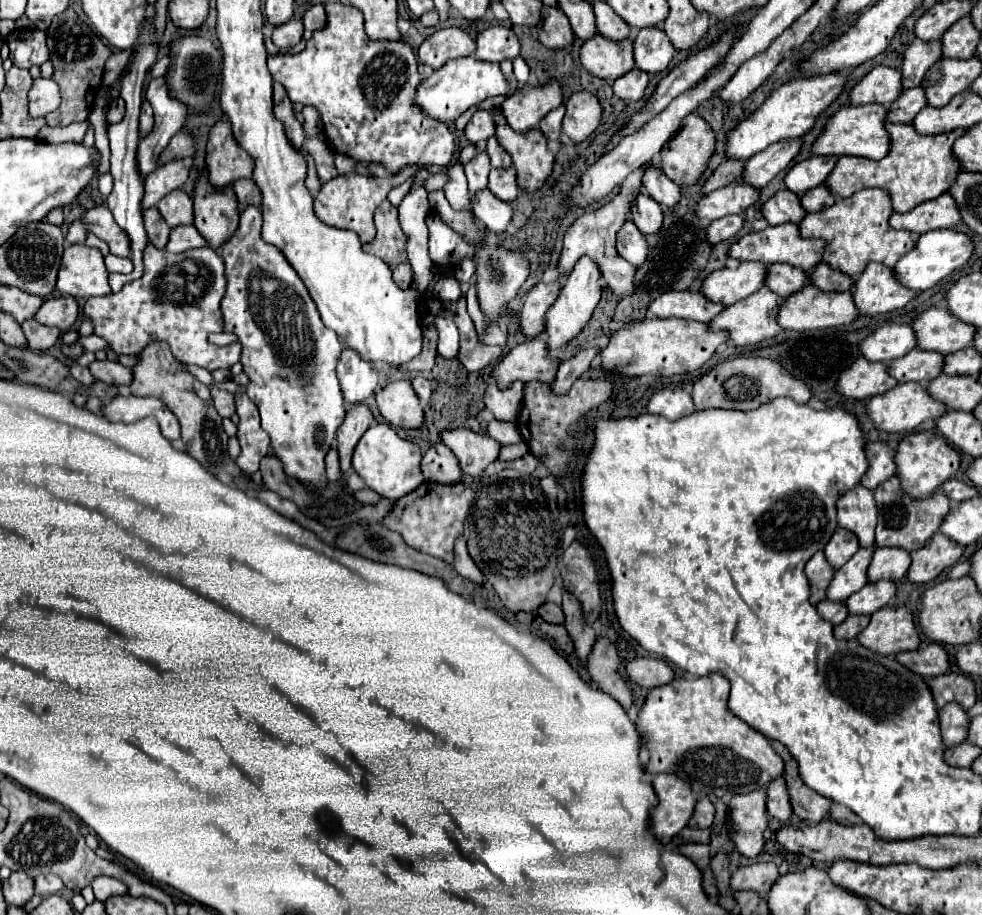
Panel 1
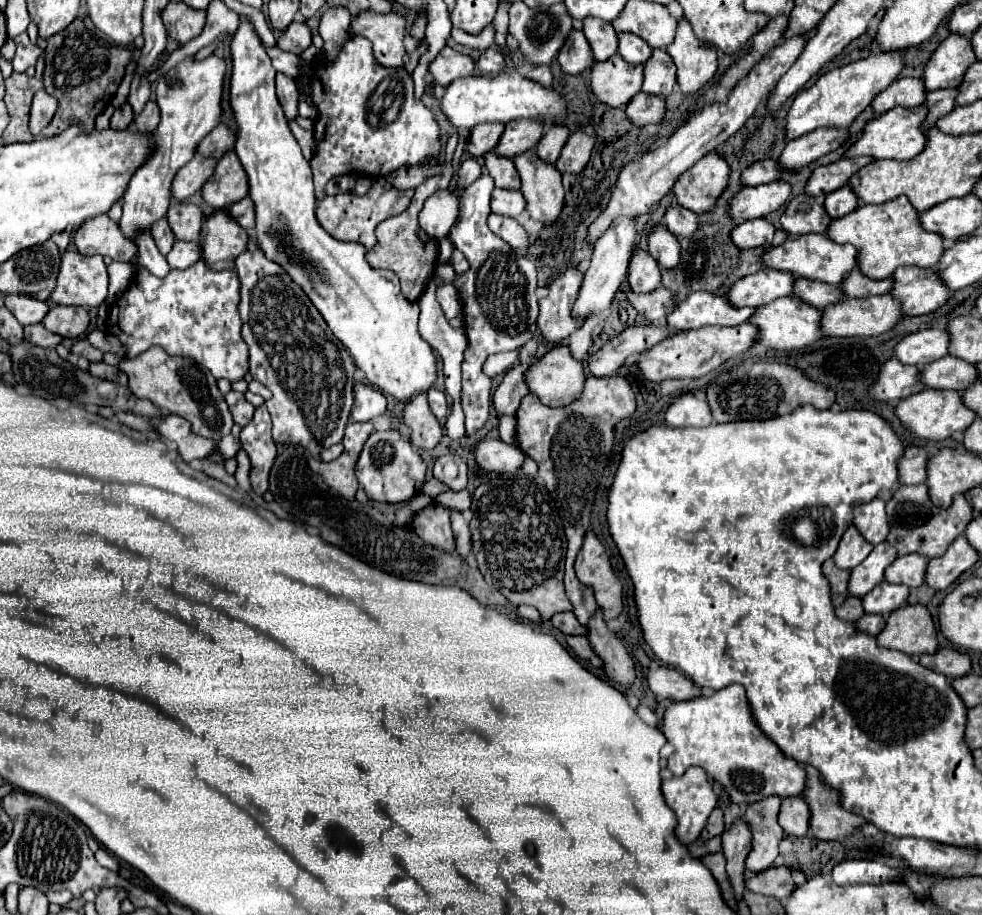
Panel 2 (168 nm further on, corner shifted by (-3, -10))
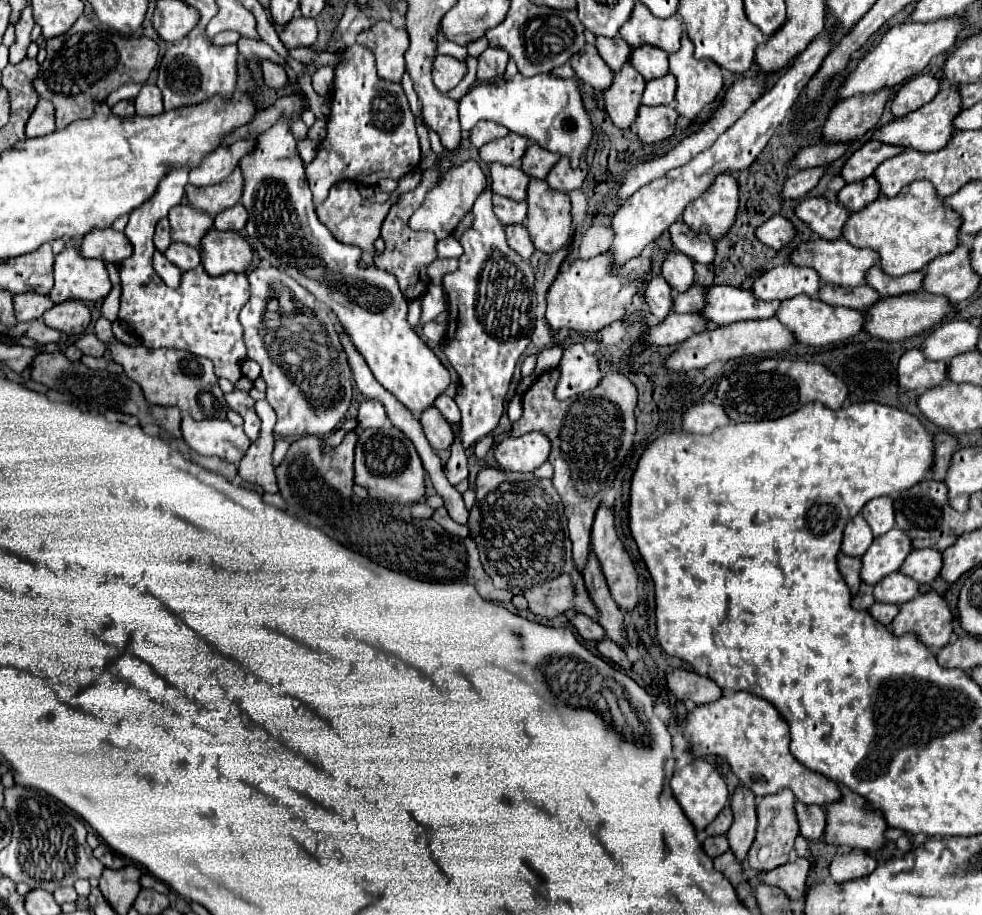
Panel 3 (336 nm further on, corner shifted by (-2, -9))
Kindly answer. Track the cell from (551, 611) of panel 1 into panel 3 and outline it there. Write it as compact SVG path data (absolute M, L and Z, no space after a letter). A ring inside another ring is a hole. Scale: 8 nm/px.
M566 611L566 619L572 623L572 627L588 641L602 641L604 639L604 629L590 617L576 613L576 611Z

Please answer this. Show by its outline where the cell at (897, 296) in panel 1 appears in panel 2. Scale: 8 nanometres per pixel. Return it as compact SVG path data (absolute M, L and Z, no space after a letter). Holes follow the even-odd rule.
M901 266L897 268L893 278L895 288L891 290L891 294L903 302L903 312L907 316L935 312L953 294L951 290L947 290L935 268Z

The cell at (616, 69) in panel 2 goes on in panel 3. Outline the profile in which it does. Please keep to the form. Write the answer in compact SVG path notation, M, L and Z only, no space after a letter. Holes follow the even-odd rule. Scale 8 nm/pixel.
M626 61L626 65L618 73L614 73L612 85L602 91L602 97L606 111L616 127L624 129L634 123L636 109L642 101L644 85L644 77L632 67L630 61Z

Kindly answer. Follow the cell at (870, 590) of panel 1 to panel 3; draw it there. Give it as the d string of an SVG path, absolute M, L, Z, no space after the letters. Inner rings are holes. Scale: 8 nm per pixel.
M890 573L878 585L874 585L876 603L892 603L902 605L918 595L918 583L902 573Z

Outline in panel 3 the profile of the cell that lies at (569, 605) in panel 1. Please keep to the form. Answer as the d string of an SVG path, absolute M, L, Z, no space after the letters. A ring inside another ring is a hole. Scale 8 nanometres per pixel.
M556 369L538 377L538 381L522 395L522 417L512 423L510 435L524 435L530 431L540 431L550 439L552 451L548 461L554 467L552 485L558 491L564 511L568 517L568 531L572 541L574 567L582 573L588 561L590 531L594 513L610 489L614 475L618 473L624 457L632 449L632 439L636 431L636 387L628 377L620 373L606 373L600 385L568 401L558 401L554 397Z

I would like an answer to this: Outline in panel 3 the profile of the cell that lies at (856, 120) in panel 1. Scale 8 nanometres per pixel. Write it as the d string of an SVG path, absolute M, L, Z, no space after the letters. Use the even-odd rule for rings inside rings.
M942 85L940 93L926 105L922 105L920 109L894 119L892 123L876 129L876 133L872 135L874 141L882 141L886 145L896 145L902 149L916 149L916 151L938 151L942 149L948 139L952 137L952 119L956 117L956 113L960 111L960 95L956 91L956 85Z

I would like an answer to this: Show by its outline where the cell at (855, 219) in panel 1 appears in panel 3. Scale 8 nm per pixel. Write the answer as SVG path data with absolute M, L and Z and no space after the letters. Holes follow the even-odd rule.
M914 181L898 193L898 197L878 197L862 211L852 213L842 229L842 237L854 247L870 247L878 251L882 271L898 277L902 273L922 271L928 261L938 255L952 253L958 245L958 215L942 205L928 181Z

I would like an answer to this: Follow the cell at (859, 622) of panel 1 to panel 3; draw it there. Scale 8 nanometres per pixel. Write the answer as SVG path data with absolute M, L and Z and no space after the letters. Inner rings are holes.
M874 603L870 609L868 609L868 613L878 621L878 623L882 623L882 625L890 625L892 623L892 619L898 615L898 607L896 605L886 605L886 603Z

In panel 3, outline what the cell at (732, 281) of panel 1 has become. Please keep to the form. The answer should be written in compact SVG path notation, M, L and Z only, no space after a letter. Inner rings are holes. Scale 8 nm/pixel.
M782 265L756 277L750 289L754 297L764 301L784 301L800 293L816 297L820 289L820 277L810 267Z

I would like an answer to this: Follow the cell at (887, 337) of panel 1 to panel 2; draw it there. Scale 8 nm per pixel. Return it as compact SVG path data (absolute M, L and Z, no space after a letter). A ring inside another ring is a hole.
M919 330L905 336L895 346L895 358L903 364L915 364L923 368L929 362L935 362L949 354L949 332L947 330ZM913 358L913 360L911 360Z

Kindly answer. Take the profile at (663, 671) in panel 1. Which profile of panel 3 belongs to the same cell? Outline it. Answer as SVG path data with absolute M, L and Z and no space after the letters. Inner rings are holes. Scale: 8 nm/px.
M676 669L674 673L666 675L666 685L672 691L672 695L676 695L682 701L690 701L694 705L712 703L722 695L720 687L714 687L710 679L698 673L694 675L694 671L686 669Z

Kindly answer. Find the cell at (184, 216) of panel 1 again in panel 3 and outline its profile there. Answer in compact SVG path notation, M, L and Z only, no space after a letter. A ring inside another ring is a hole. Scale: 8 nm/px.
M176 205L170 209L172 241L182 241L192 247L200 247L202 235L214 225L214 219L190 205Z

